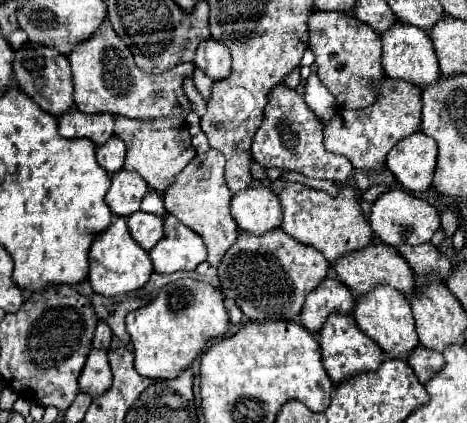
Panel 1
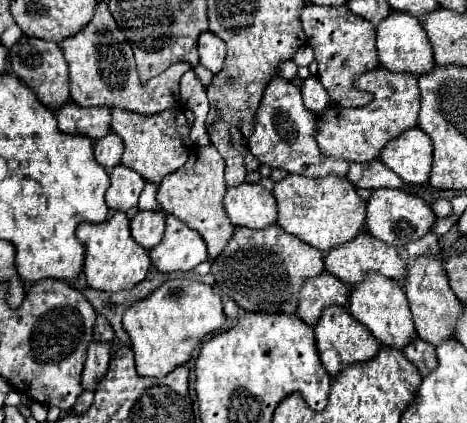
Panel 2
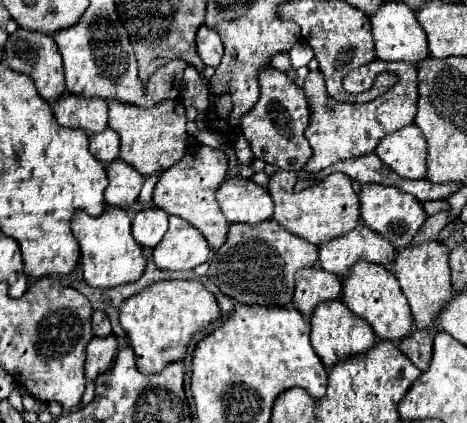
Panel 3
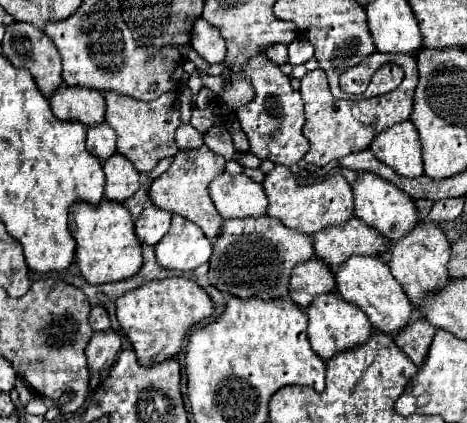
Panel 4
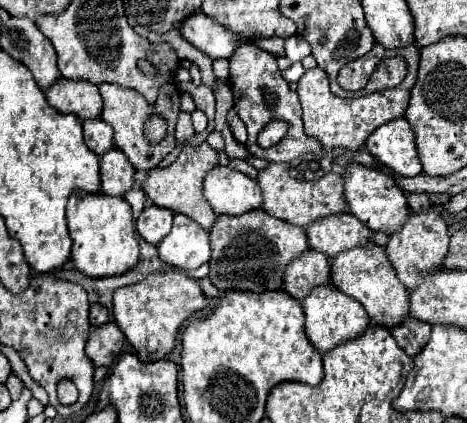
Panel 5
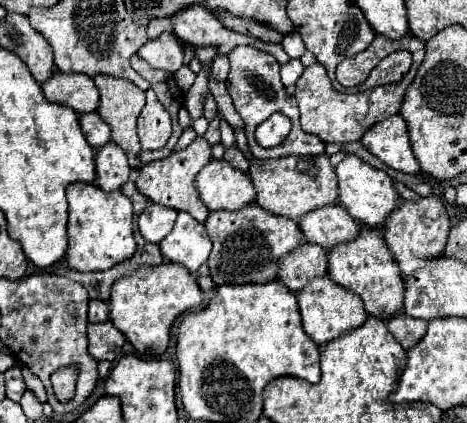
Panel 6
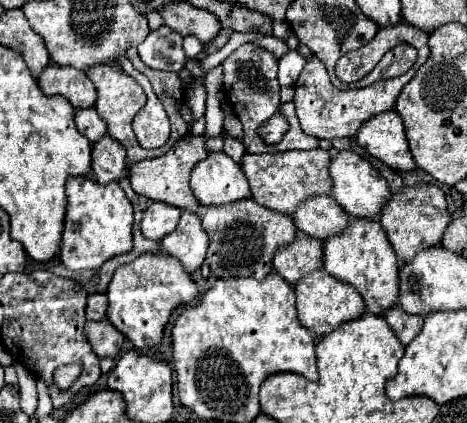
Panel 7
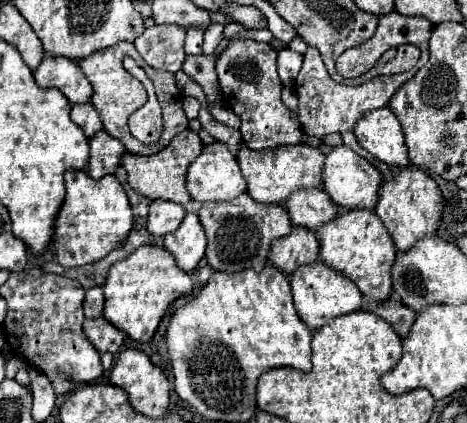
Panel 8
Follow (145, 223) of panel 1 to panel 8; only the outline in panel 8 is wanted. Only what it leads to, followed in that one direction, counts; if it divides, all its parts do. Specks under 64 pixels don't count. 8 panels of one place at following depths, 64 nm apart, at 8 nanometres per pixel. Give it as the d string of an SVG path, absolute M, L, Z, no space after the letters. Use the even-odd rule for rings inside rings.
M152 200L148 212L148 232L152 232L156 238L168 232L176 232L184 216L186 210L182 208L182 204L168 202L168 200Z

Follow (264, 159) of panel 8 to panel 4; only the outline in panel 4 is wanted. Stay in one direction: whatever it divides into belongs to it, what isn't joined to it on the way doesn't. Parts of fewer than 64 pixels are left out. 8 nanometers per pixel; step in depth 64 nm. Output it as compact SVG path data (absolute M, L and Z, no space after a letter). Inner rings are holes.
M276 164L274 170L264 176L262 188L268 196L268 216L274 216L288 228L300 230L310 236L312 236L312 232L318 232L320 228L328 228L332 224L342 224L344 220L354 216L352 190L350 190L350 184L346 182L346 178L342 178L342 176L328 176L320 184L300 186L290 168Z

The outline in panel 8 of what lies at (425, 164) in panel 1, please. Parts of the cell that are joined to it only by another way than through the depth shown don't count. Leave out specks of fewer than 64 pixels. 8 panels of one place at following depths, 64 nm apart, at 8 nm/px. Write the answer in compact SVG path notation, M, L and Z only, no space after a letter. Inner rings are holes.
M388 106L370 110L356 122L352 132L358 144L376 160L388 166L402 166L410 162L400 122Z

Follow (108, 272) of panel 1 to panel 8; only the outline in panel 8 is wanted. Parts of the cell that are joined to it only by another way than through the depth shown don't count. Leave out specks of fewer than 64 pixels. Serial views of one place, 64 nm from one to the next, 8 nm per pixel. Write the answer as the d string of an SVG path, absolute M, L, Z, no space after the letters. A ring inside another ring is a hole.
M66 170L64 178L66 178L66 196L60 206L60 212L54 218L54 234L52 234L50 248L54 250L58 262L64 268L92 264L92 262L100 260L102 256L106 256L112 248L116 248L116 244L120 244L124 240L124 236L130 232L132 210L128 204L128 196L126 196L122 184L114 176L104 176L100 180L94 180L84 170Z

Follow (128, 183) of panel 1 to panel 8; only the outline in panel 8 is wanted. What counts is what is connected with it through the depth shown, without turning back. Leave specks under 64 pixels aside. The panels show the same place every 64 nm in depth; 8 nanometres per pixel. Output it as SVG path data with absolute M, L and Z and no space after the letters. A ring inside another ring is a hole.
M106 130L96 132L90 140L90 160L88 160L88 176L100 178L106 174L114 174L116 166L120 164L120 156L126 152L122 142L110 136Z

